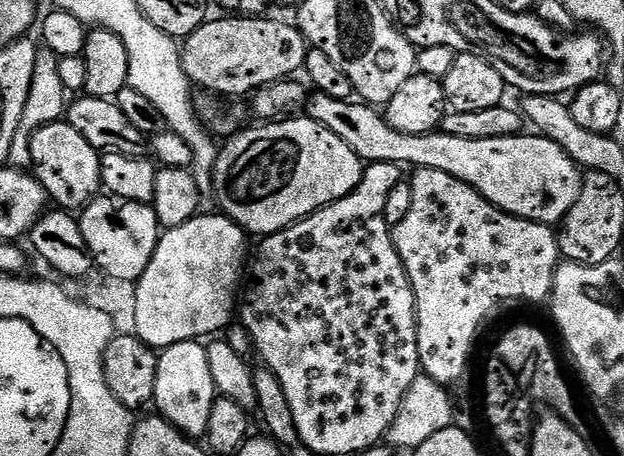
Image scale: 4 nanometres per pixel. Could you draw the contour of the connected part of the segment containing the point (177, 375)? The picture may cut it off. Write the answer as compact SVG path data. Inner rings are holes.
M202 341L173 344L159 354L157 364L157 384L153 406L171 425L178 428L192 440L199 440L206 435L209 428L209 416L217 408L217 391L213 372L209 372L207 346Z

